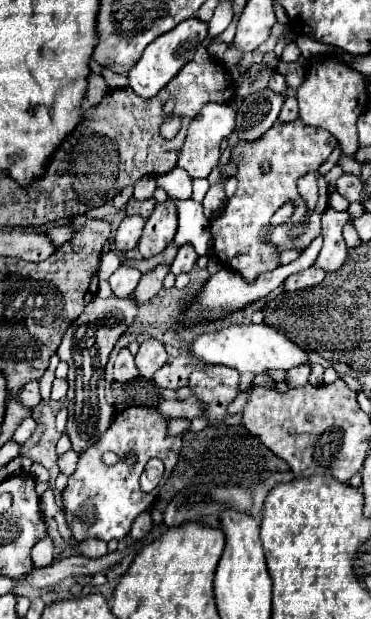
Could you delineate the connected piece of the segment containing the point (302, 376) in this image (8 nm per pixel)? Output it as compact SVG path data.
M304 365L304 367L294 367L290 371L286 371L286 383L288 387L302 387L308 383L308 375L310 375L310 367L312 365Z

